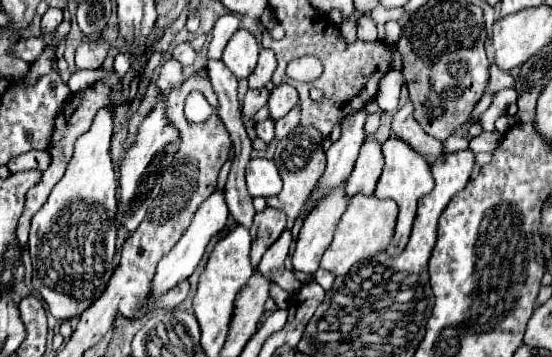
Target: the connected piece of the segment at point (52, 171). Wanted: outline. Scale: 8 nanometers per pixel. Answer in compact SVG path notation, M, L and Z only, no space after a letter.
M97 81L95 85L83 89L81 93L75 93L75 95L65 103L63 111L59 113L59 119L57 119L57 123L55 123L55 133L53 133L53 137L51 137L51 147L49 147L49 153L51 153L51 157L53 157L53 159L51 159L51 165L49 165L49 169L41 175L41 181L39 181L35 187L31 187L31 189L27 191L25 209L23 209L23 215L21 215L21 219L19 219L17 241L21 243L23 249L27 249L27 233L29 233L31 217L41 209L41 205L47 201L47 197L49 197L53 185L55 185L55 183L61 179L61 175L65 173L65 165L67 165L67 161L71 159L75 139L91 127L91 121L93 121L95 113L97 113L101 107L113 107L113 101L109 99L109 93L111 93L109 85L103 83L103 81Z

